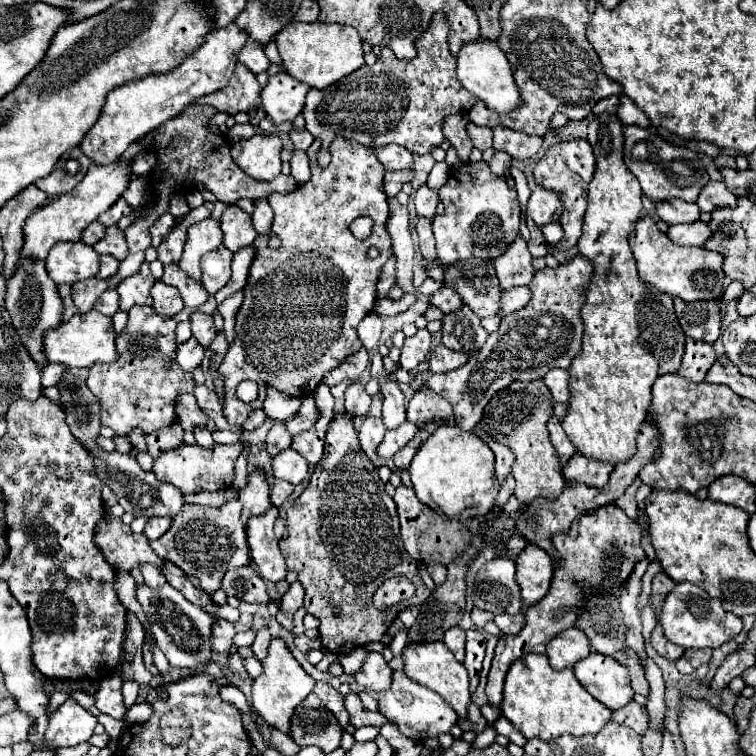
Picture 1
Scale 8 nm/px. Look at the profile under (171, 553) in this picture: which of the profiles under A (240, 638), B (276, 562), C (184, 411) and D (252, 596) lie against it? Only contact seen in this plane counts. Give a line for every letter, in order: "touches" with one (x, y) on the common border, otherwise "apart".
A: apart
B: touches (247, 544)
C: apart
D: touches (229, 570)

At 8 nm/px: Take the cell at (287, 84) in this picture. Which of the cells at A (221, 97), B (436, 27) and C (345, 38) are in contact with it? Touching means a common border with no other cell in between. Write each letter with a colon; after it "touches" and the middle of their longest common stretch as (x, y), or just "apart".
A: touches (259, 98)
B: touches (305, 100)
C: touches (296, 78)

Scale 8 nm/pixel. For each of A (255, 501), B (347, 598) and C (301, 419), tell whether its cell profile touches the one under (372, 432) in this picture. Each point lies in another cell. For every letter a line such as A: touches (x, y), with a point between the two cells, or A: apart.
A: apart
B: touches (365, 452)
C: apart

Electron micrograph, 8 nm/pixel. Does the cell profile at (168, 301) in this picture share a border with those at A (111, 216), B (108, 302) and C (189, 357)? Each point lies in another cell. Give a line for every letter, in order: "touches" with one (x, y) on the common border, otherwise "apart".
A: apart
B: apart
C: apart

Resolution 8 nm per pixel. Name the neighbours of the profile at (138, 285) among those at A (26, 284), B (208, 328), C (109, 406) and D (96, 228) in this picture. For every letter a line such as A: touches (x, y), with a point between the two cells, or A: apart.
A: apart
B: apart
C: touches (139, 305)
D: apart

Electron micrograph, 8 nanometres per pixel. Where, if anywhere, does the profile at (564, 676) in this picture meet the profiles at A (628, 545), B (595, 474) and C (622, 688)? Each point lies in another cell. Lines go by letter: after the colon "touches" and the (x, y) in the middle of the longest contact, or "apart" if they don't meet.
A: touches (509, 668)
B: apart
C: touches (589, 692)

